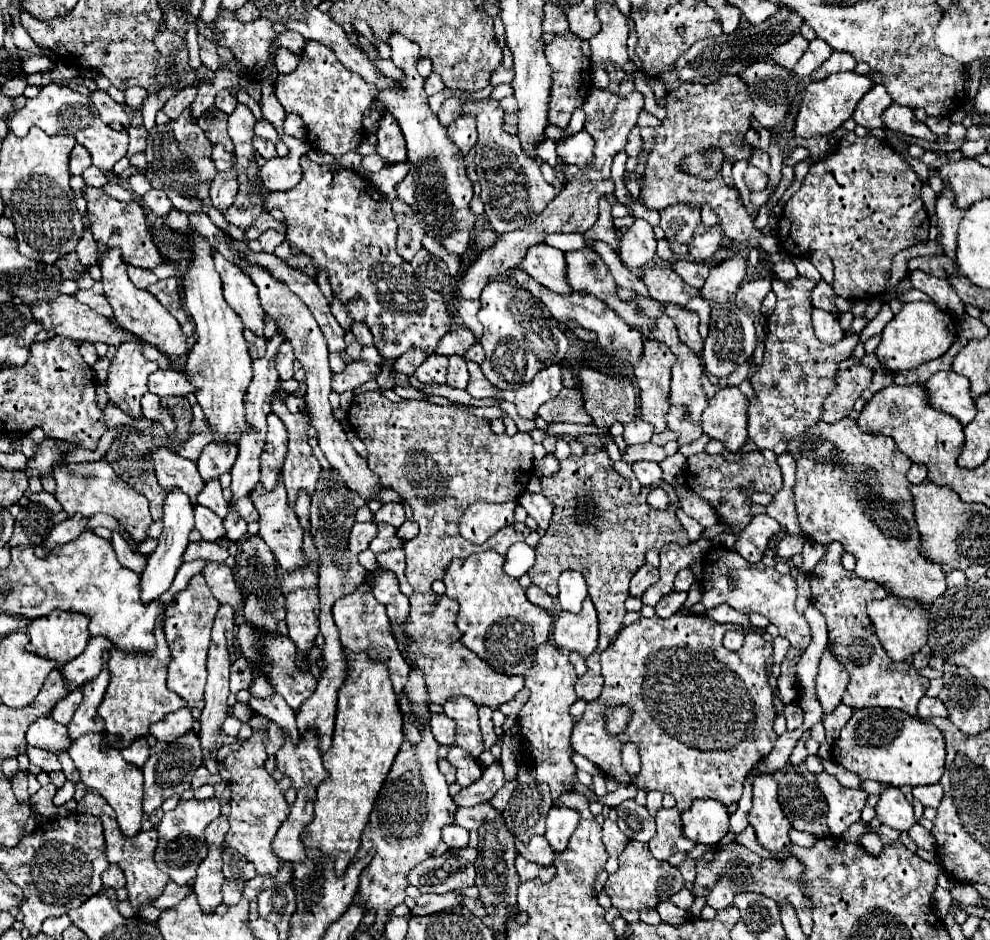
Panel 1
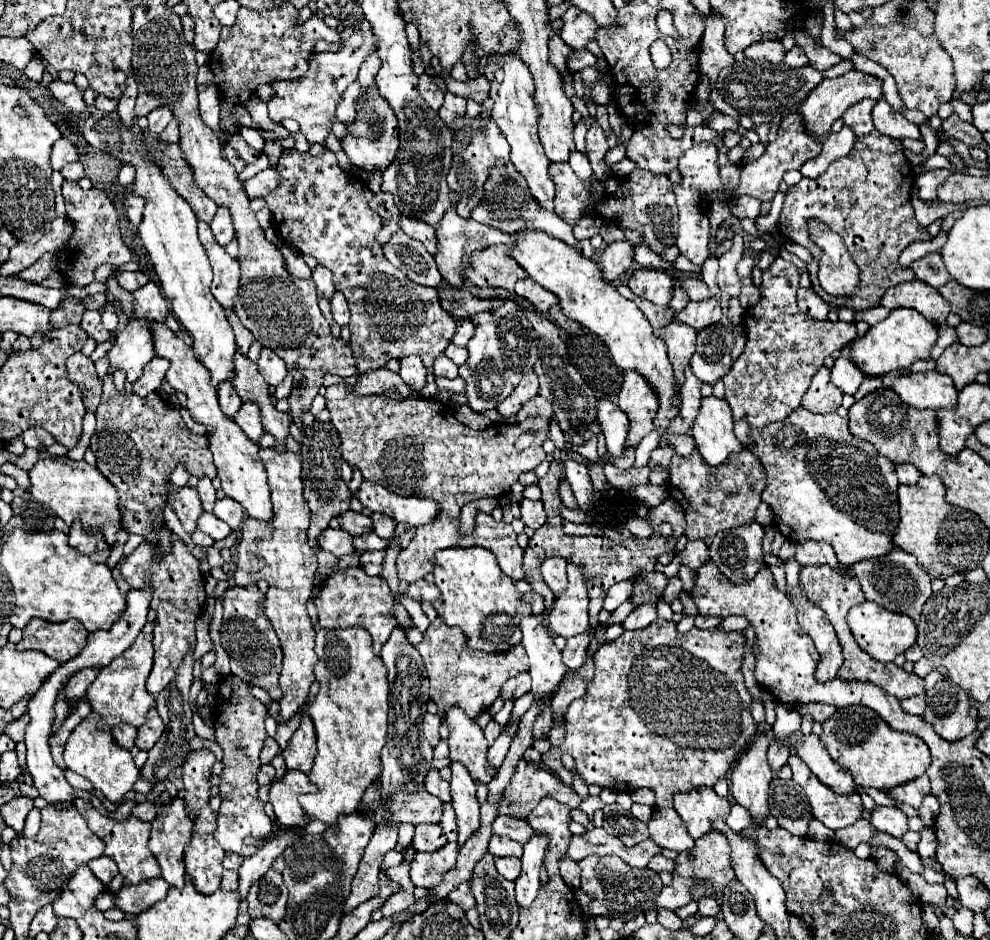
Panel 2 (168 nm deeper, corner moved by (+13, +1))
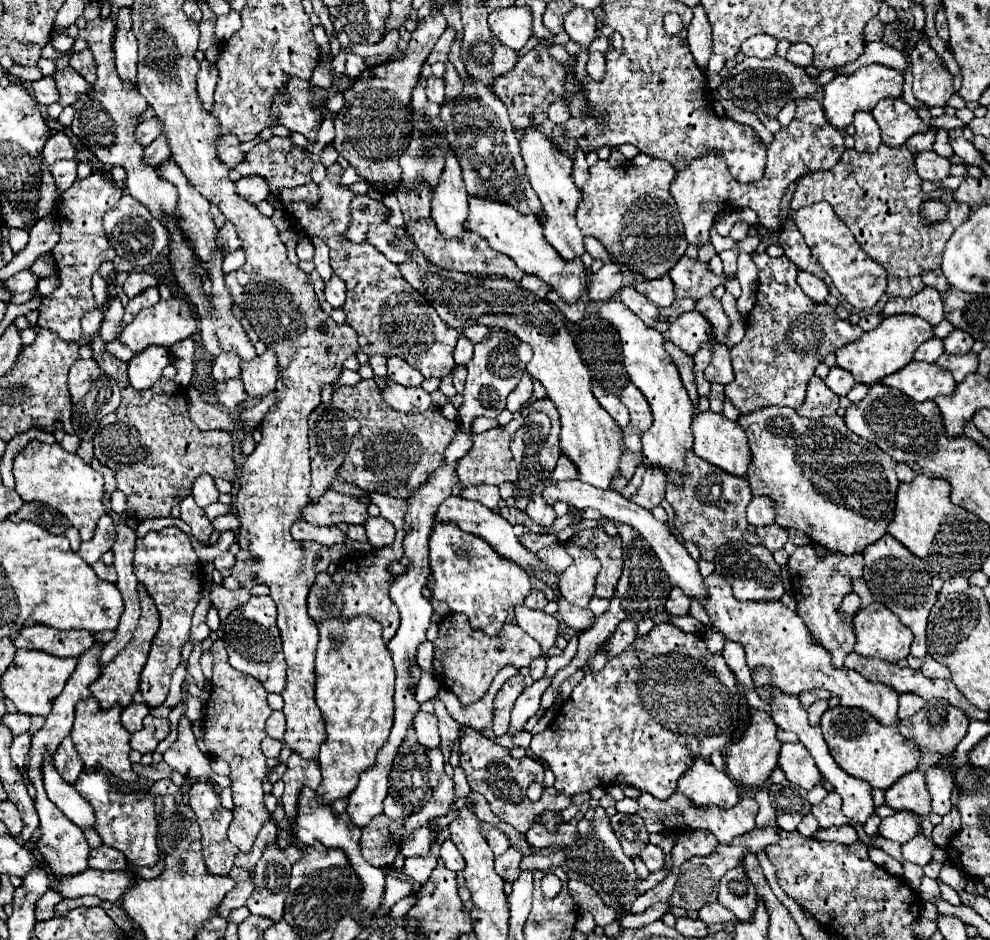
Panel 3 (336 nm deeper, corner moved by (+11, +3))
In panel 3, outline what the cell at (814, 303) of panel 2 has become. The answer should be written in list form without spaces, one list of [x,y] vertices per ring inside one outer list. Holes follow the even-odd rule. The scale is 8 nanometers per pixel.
[[[799,268],[799,274],[797,274],[797,284],[801,286],[801,290],[811,298],[811,300],[817,300],[817,302],[825,302],[829,290],[825,286],[825,282],[817,276],[813,276],[811,272],[805,272]]]

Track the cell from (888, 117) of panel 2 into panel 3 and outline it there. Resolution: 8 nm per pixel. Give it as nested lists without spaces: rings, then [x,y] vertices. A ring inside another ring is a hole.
[[[881,100],[873,108],[873,118],[879,124],[881,138],[887,146],[903,146],[913,134],[927,132],[929,126],[917,116],[917,112],[901,100]]]

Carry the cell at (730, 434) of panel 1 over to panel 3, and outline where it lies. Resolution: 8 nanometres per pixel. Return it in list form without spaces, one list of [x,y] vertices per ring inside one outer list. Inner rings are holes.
[[[709,410],[709,412],[703,412],[703,414],[693,418],[693,434],[695,434],[693,452],[699,458],[707,460],[713,466],[719,466],[721,470],[725,470],[733,476],[747,474],[747,468],[751,464],[751,450],[749,450],[749,444],[745,440],[745,432],[737,422],[727,420],[723,414],[715,414]]]

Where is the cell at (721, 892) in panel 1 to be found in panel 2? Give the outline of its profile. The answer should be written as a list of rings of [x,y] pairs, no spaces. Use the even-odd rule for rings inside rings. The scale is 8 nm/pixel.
[[[715,898],[699,900],[699,914],[701,916],[717,916],[717,912],[719,912],[719,904]]]

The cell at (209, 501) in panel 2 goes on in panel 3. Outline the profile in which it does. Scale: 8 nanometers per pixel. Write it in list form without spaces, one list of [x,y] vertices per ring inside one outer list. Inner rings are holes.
[[[209,474],[197,476],[197,480],[193,482],[193,498],[195,498],[199,508],[205,508],[205,506],[217,502],[219,492],[217,492],[215,482],[213,482],[213,478]]]

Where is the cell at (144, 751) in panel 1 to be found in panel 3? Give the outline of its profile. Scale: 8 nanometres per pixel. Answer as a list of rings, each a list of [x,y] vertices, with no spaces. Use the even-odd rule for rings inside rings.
[[[131,702],[123,714],[121,714],[121,722],[123,726],[133,734],[137,732],[137,728],[141,728],[141,722],[143,718],[149,714],[149,706],[147,704],[137,704],[137,702]]]

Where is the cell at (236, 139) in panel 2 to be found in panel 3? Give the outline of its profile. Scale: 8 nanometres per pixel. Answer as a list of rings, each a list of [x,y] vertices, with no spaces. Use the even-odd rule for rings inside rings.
[[[219,136],[215,142],[217,148],[217,158],[221,164],[225,164],[227,168],[235,168],[241,160],[243,160],[243,152],[239,150],[239,140],[235,136]]]

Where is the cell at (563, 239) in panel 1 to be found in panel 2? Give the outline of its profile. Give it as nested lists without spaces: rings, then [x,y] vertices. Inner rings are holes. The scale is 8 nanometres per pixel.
[[[455,208],[447,210],[445,218],[441,220],[441,226],[437,230],[437,242],[439,242],[439,250],[435,254],[435,262],[439,266],[439,272],[447,284],[447,288],[451,290],[463,290],[465,288],[465,268],[471,260],[471,256],[479,250],[485,250],[487,246],[495,246],[495,244],[515,244],[517,242],[517,236],[515,234],[507,234],[507,232],[501,232],[497,228],[491,228],[491,226],[483,226],[475,220],[463,220],[457,216]]]

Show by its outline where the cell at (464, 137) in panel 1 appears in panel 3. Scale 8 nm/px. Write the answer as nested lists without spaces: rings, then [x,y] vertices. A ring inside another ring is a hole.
[[[445,62],[445,74],[443,74],[443,82],[445,82],[445,100],[453,100],[461,94],[463,82],[455,70],[455,66],[451,62]]]

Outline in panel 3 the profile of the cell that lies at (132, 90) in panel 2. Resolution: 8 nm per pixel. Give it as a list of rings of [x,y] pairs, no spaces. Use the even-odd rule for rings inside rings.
[[[121,8],[117,14],[117,34],[115,34],[115,58],[117,72],[123,80],[135,82],[137,76],[137,40],[131,32],[131,8]]]

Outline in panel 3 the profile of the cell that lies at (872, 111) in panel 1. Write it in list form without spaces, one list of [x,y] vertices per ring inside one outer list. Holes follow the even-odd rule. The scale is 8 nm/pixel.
[[[857,112],[855,116],[855,150],[859,154],[863,152],[877,152],[877,148],[881,146],[881,134],[877,128],[877,122],[873,120],[873,116],[869,112]]]

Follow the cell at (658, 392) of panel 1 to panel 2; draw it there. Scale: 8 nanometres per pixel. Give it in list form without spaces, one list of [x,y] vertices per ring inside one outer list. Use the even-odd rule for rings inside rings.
[[[627,370],[617,406],[631,420],[625,446],[637,446],[641,438],[653,428],[653,420],[659,410],[659,396],[637,370]]]

